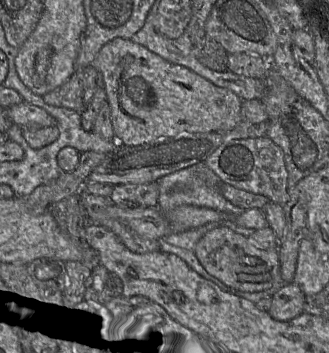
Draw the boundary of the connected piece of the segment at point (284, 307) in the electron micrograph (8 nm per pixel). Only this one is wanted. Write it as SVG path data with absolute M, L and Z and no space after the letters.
M294 282L286 284L271 297L268 315L275 321L289 321L303 313L305 297Z

